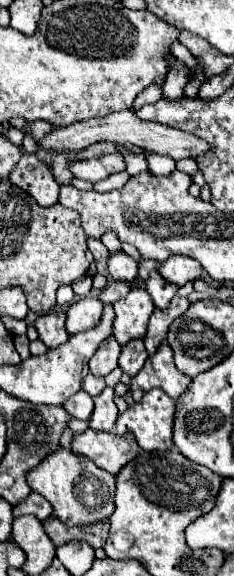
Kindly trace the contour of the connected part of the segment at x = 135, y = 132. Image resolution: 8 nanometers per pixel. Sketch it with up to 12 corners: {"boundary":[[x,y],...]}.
{"boundary":[[132,110],[56,128],[36,156],[76,152],[102,140],[172,160],[210,152],[206,140]]}

